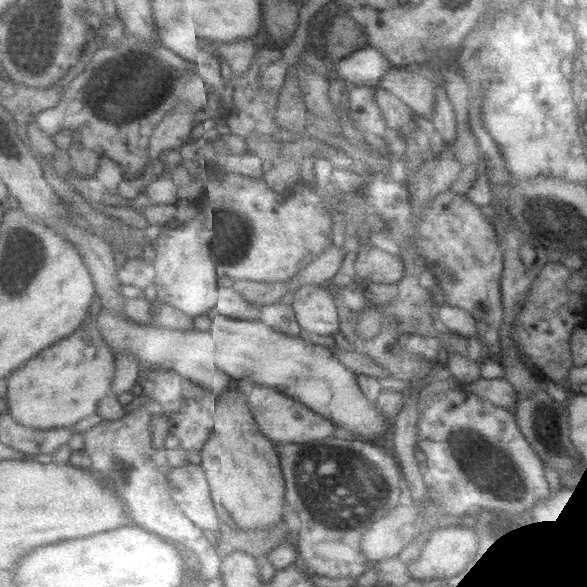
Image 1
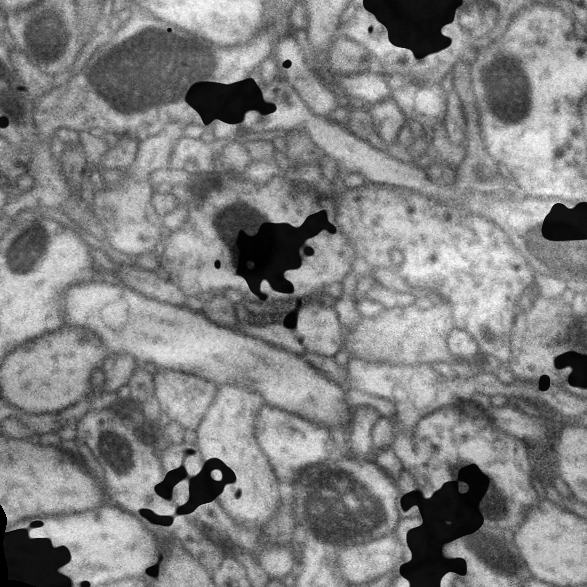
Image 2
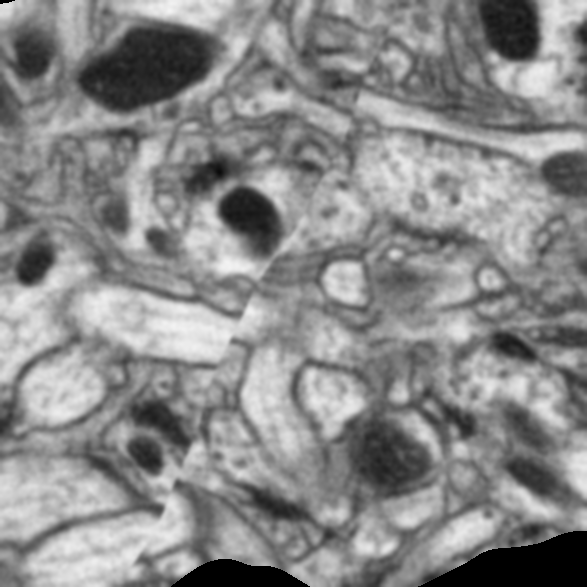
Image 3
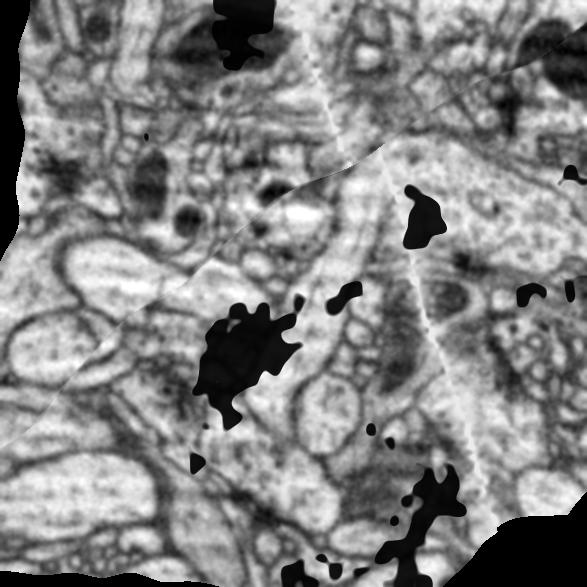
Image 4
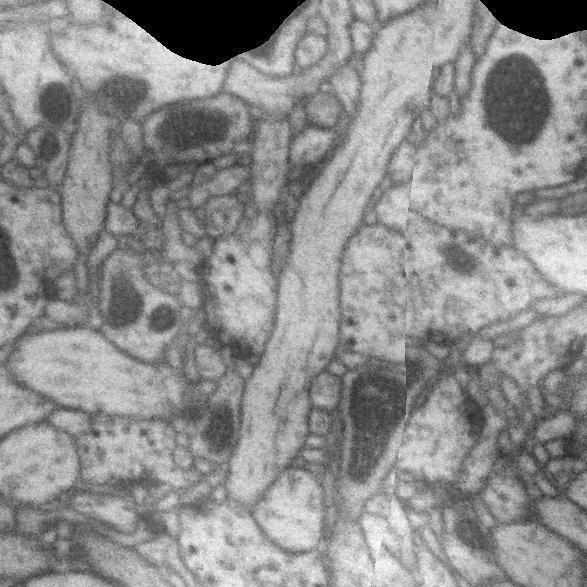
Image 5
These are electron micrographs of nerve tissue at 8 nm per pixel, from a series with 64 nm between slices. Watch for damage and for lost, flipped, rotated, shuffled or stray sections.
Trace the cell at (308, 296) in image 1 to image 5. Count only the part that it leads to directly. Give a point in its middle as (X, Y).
(327, 395)

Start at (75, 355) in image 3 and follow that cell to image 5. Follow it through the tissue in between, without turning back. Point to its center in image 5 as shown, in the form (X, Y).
(37, 465)

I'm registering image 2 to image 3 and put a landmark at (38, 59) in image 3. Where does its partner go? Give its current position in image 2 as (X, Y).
(50, 49)

